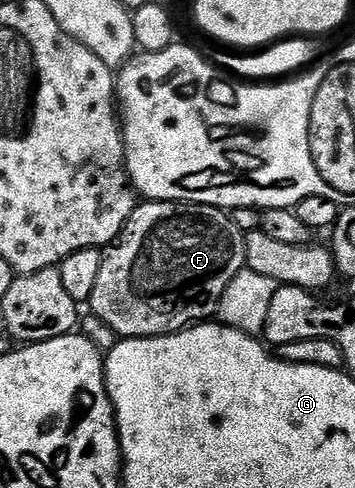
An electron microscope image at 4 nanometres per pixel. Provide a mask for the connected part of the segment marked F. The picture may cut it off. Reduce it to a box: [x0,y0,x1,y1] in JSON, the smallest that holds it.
[87,202,246,339]

